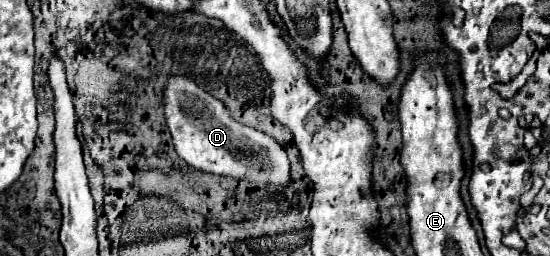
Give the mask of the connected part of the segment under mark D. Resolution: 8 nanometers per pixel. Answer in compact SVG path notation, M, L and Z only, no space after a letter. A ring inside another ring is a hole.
M172 74L164 88L164 116L166 126L174 138L176 154L190 166L230 176L236 180L278 184L288 188L290 184L290 160L286 150L268 134L254 130L230 116L230 110L212 94L202 90L192 78Z

